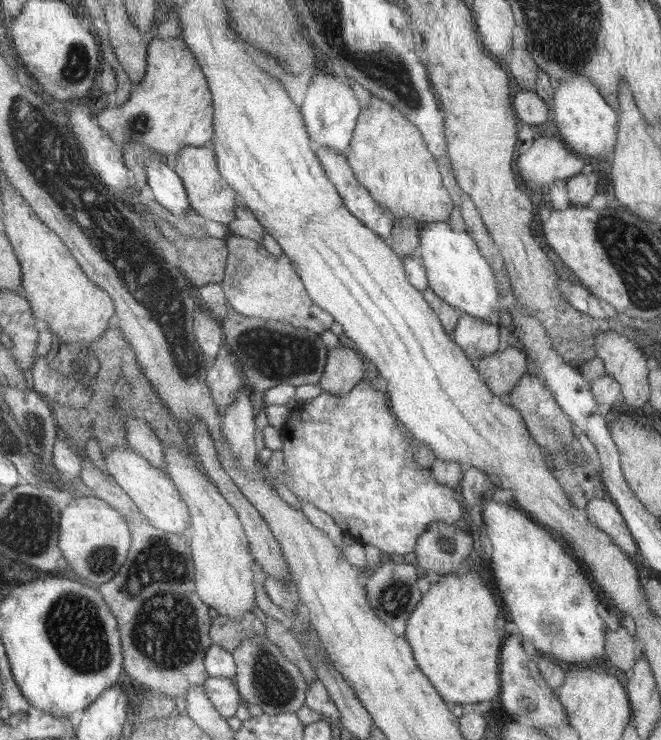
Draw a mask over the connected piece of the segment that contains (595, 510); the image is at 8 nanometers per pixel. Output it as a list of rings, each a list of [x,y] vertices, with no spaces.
[[[595,498],[595,500],[589,502],[589,506],[587,506],[585,512],[587,512],[591,524],[597,524],[599,528],[603,528],[613,538],[613,542],[617,542],[617,546],[625,554],[635,556],[639,552],[637,542],[633,538],[631,528],[627,526],[625,516],[623,516],[621,508],[613,500]]]

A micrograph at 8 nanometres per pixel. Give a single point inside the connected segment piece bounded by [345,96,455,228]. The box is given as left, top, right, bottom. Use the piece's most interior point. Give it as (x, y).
(389, 154)

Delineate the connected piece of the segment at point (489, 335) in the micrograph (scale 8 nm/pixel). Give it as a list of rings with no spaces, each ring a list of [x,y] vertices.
[[[463,314],[453,340],[467,350],[471,360],[493,356],[501,346],[501,326],[495,320],[479,320],[471,314]]]

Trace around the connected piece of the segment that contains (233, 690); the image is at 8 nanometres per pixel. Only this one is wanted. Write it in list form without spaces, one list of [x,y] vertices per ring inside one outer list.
[[[207,678],[205,680],[205,692],[209,696],[209,700],[213,702],[215,710],[225,716],[225,718],[233,718],[239,714],[239,706],[245,702],[245,698],[241,696],[237,682],[233,678]]]

